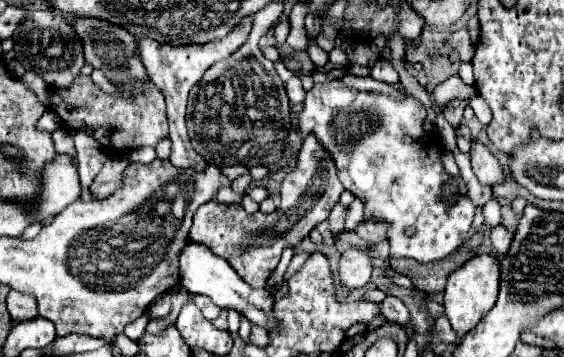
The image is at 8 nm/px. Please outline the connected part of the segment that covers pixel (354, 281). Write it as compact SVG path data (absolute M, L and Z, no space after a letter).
M348 249L342 253L340 257L340 277L342 277L342 283L348 287L348 289L358 289L358 287L364 287L370 277L372 277L372 269L374 269L374 259L372 259L372 253L376 249L370 249L366 253L366 249Z

